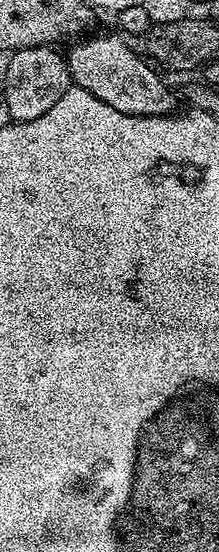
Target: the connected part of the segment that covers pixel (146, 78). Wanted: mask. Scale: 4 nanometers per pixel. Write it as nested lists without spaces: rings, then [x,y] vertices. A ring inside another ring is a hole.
[[[120,33],[91,37],[70,45],[70,50],[67,50],[69,77],[76,89],[91,92],[91,96],[111,104],[111,108],[140,118],[152,118],[157,110],[169,110],[169,94],[161,90],[166,79],[157,75],[158,71],[140,53],[137,55],[132,50]]]

